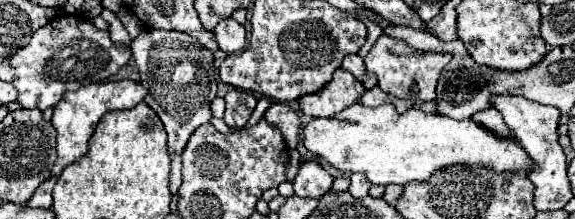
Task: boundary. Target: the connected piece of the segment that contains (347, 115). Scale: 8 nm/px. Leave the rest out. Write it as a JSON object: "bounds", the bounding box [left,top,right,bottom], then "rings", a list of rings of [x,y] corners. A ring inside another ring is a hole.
{"bounds":[304,103,532,184],"rings":[[[356,103],[335,117],[312,118],[304,128],[304,146],[310,154],[324,158],[336,170],[346,174],[362,172],[372,184],[406,184],[426,180],[438,168],[450,164],[482,164],[494,172],[528,176],[532,160],[516,140],[498,138],[474,120],[452,120],[436,112],[410,108],[398,114],[392,104],[366,108]]]}

